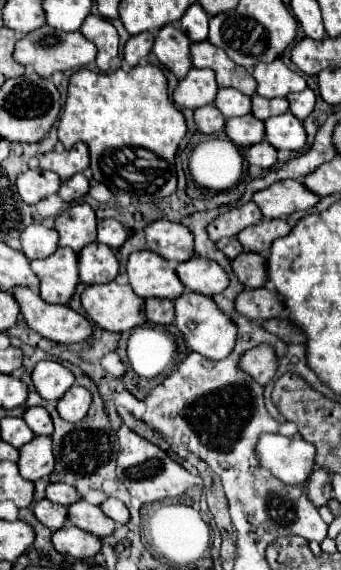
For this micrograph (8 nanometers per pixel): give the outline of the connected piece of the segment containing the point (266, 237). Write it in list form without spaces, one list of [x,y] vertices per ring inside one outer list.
[[[262,220],[262,222],[242,230],[238,234],[238,240],[248,252],[256,252],[256,254],[262,254],[268,258],[272,242],[280,236],[286,236],[290,230],[292,228],[288,226],[286,220]]]

